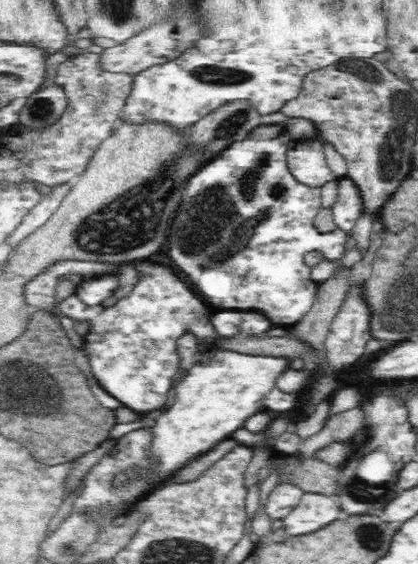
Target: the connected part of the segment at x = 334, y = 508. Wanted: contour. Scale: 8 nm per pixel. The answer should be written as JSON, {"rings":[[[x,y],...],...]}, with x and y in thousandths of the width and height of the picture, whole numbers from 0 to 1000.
{"rings":[[[732,874],[713,895],[679,918],[679,941],[694,952],[751,945],[804,920],[828,920],[828,910],[813,910],[811,885],[799,878]]]}

